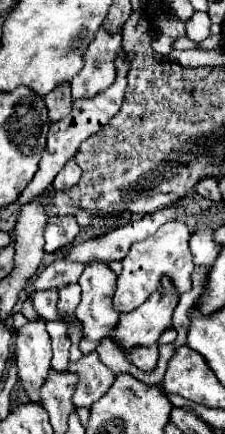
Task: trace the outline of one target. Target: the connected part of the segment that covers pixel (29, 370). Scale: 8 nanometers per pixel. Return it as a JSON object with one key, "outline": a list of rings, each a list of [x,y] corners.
{"outline":[[[31,320],[19,328],[17,338],[17,366],[19,378],[31,402],[39,402],[39,388],[49,372],[51,362],[51,338],[45,330],[45,320]]]}

